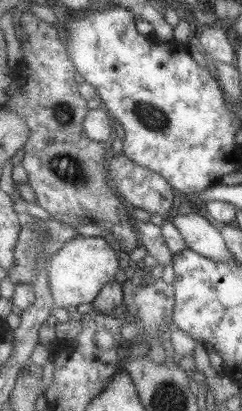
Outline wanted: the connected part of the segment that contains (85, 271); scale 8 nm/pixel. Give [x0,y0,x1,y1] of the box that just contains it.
[48,235,118,308]

